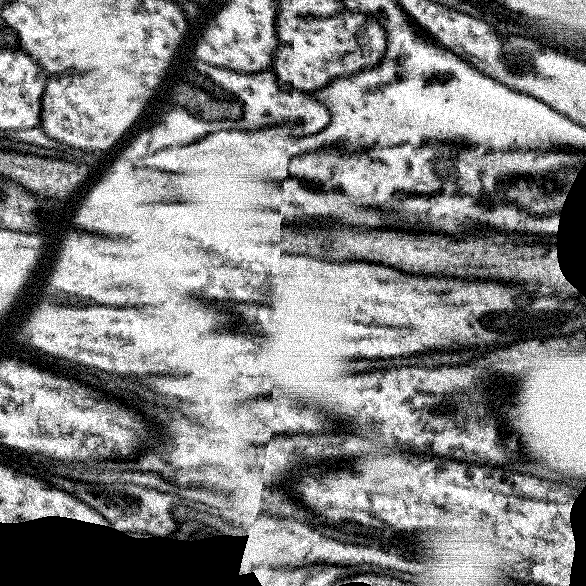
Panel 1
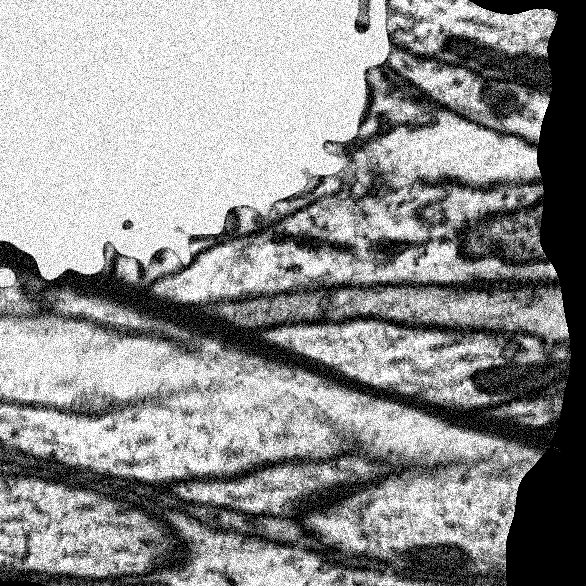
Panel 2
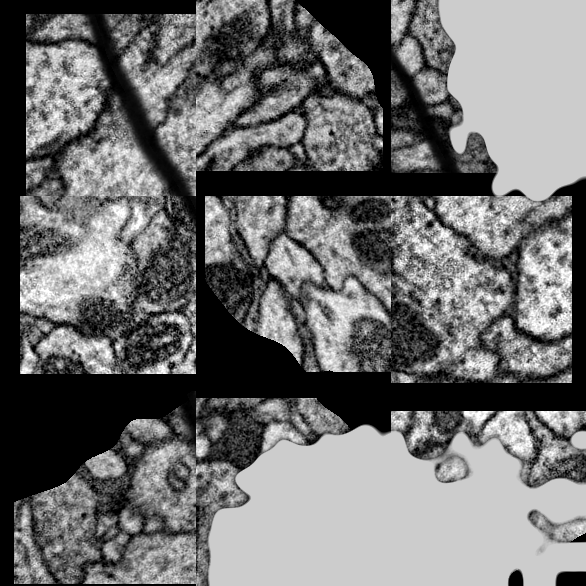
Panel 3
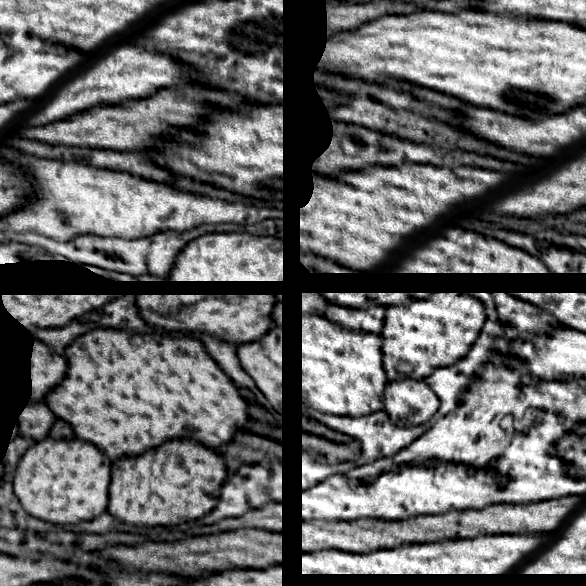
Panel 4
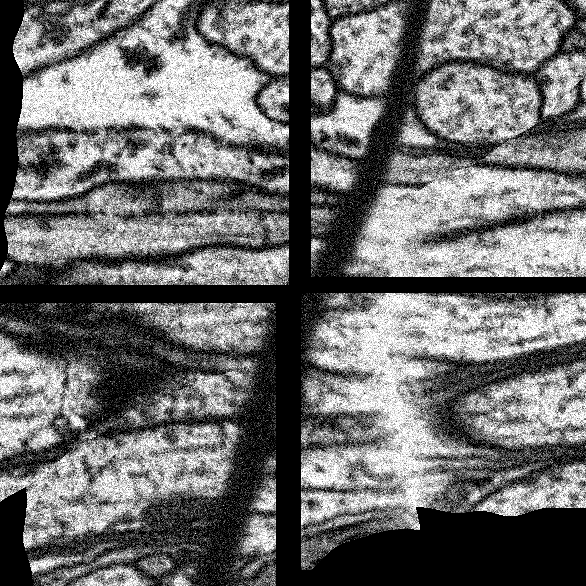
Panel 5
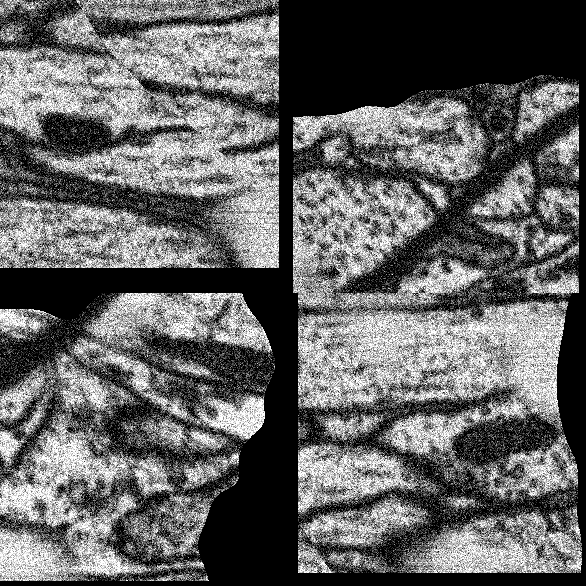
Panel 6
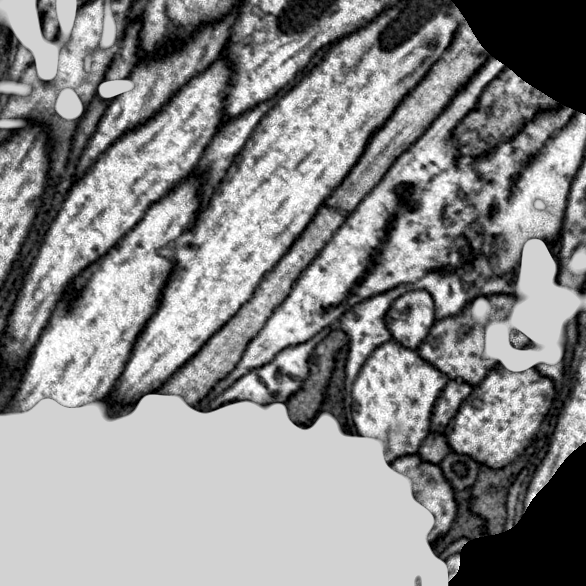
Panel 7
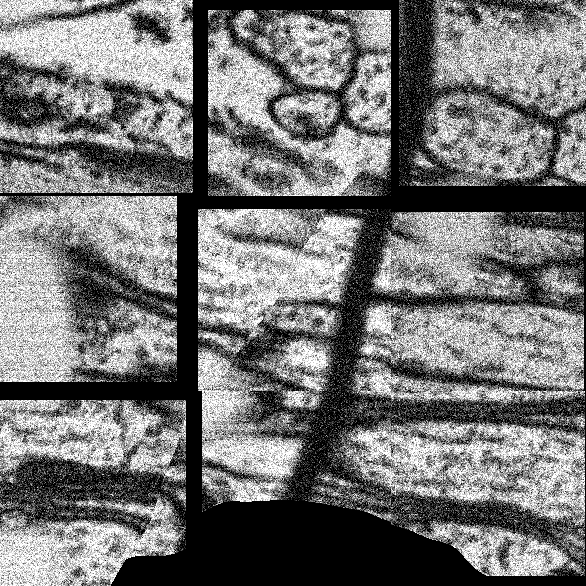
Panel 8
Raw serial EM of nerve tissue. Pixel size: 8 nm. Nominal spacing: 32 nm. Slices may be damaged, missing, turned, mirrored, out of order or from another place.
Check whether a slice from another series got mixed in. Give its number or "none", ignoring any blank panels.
3

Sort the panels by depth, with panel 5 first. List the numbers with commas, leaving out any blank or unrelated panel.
5, 8, 1, 2, 7, 4, 6

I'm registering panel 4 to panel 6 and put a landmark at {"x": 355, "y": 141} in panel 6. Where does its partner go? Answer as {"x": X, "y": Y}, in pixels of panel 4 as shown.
{"x": 142, "y": 301}

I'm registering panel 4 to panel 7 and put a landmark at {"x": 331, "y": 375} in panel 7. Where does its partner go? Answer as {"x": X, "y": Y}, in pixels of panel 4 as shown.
{"x": 315, "y": 435}

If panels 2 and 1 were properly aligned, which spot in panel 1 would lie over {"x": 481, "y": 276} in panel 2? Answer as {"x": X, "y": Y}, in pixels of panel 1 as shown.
{"x": 495, "y": 229}

